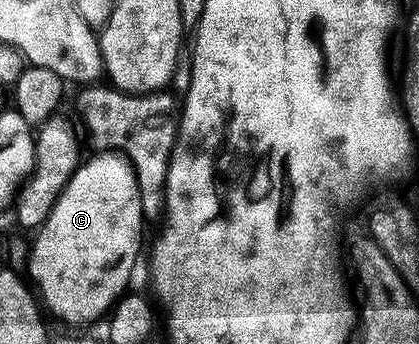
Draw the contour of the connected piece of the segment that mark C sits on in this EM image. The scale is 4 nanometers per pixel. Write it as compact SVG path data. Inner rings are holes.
M101 152L88 162L82 161L63 188L55 208L36 231L37 239L29 250L28 281L40 305L57 318L81 326L84 322L104 319L111 307L126 293L125 285L137 266L137 253L141 250L141 193L137 174L129 159L116 152Z

